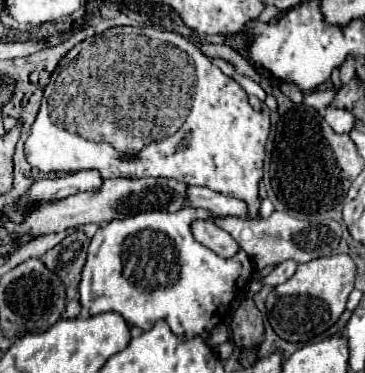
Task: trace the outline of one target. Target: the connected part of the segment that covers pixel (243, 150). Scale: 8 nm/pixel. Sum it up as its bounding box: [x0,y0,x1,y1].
[24,26,268,220]

